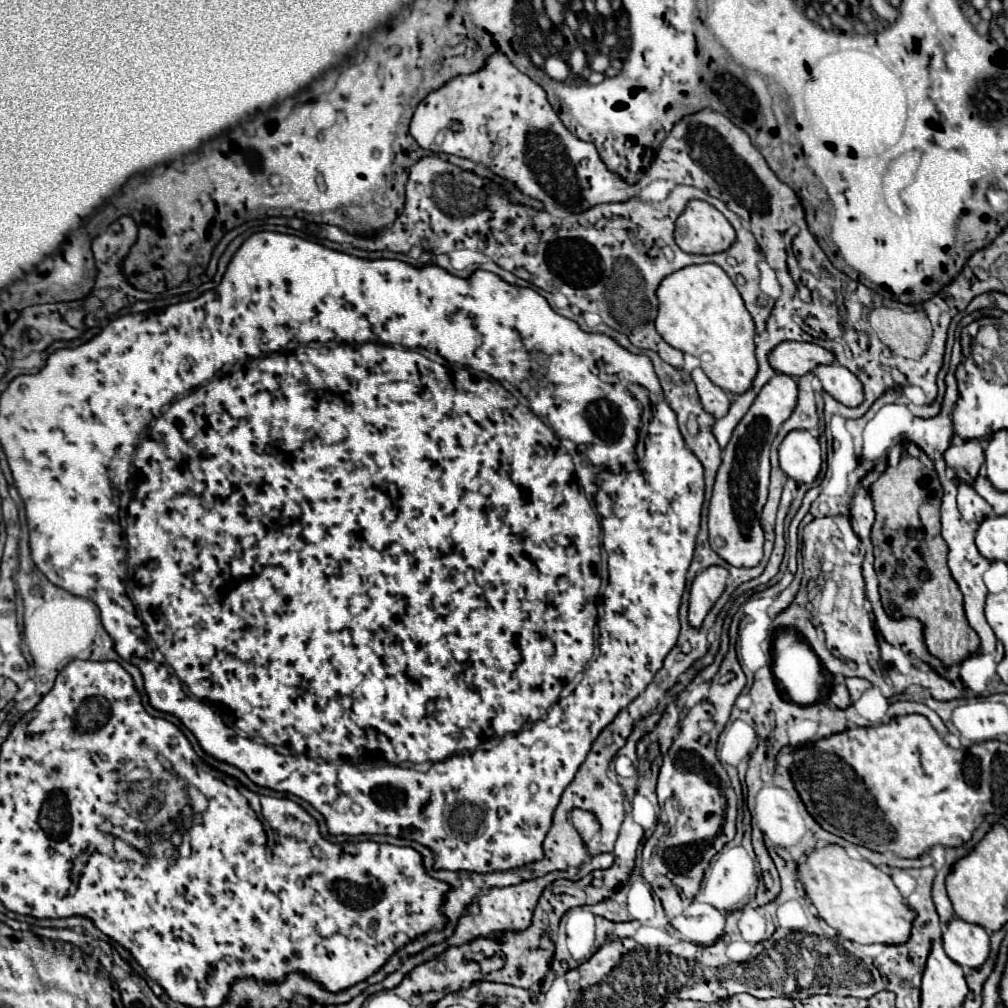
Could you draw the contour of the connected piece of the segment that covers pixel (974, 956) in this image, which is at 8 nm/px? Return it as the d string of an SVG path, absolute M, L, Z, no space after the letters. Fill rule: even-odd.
M951 917L947 921L943 933L945 953L959 965L979 967L989 955L989 933L985 927L967 923L959 917Z

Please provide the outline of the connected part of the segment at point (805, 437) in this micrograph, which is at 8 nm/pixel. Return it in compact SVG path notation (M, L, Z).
M805 429L789 431L779 445L779 465L797 483L813 483L821 471L821 449L817 437Z

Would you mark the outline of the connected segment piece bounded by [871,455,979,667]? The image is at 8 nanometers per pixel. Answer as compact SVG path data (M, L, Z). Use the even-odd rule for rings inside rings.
M905 455L901 457L897 467L885 467L885 471L873 481L871 497L875 505L875 523L871 531L871 541L875 547L875 569L879 577L879 593L885 605L885 611L891 617L917 617L925 625L925 643L931 655L941 659L947 667L965 661L979 647L979 637L975 629L969 625L963 611L963 593L959 585L951 577L947 567L949 547L941 537L941 497L943 489L933 467L921 463L919 457Z

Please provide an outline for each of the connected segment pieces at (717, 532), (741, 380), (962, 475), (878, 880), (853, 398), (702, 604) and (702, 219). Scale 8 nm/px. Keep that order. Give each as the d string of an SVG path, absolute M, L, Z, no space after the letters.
M773 375L759 391L751 409L737 423L731 441L723 449L723 463L717 471L713 497L709 505L709 543L725 561L735 567L755 567L763 557L763 531L759 525L761 509L769 487L769 447L781 423L797 403L797 381L785 375Z
M703 263L703 265L689 265L679 271L673 271L667 275L659 287L657 287L657 299L659 299L659 311L655 317L657 333L675 349L681 349L683 353L691 353L701 361L701 369L707 373L707 377L719 385L721 389L729 391L729 395L743 393L751 387L753 377L757 373L757 359L755 359L755 325L745 309L745 303L729 279L729 275L715 263Z
M967 439L961 445L951 445L945 451L945 463L951 467L959 479L973 483L973 479L979 475L979 469L985 461L983 445L979 439Z
M825 845L813 849L805 863L797 865L803 891L817 909L817 917L855 943L893 943L909 939L913 911L903 903L893 879L865 859L851 859L843 847Z
M819 365L815 375L821 379L823 389L847 407L857 407L863 401L863 385L861 381L843 365Z
M709 567L701 571L691 585L691 599L689 599L689 623L701 625L711 605L719 599L719 595L725 589L729 571L723 567Z
M691 199L675 221L675 241L687 253L719 253L735 241L731 223L707 201Z

